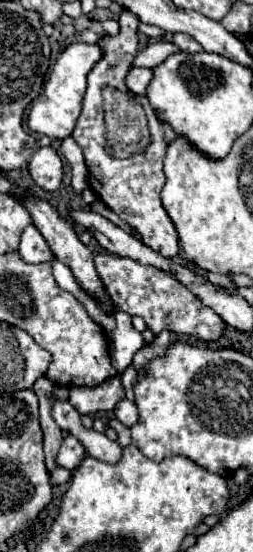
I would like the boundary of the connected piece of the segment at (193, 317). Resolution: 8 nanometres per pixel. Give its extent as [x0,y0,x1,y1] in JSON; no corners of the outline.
[95,253,219,341]

